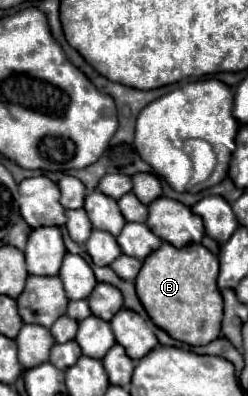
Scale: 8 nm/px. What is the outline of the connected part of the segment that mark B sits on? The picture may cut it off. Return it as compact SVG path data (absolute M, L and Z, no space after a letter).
M164 242L144 260L136 278L136 294L158 328L184 344L204 346L220 336L222 296L216 278L218 258L208 248L202 244L174 248Z

